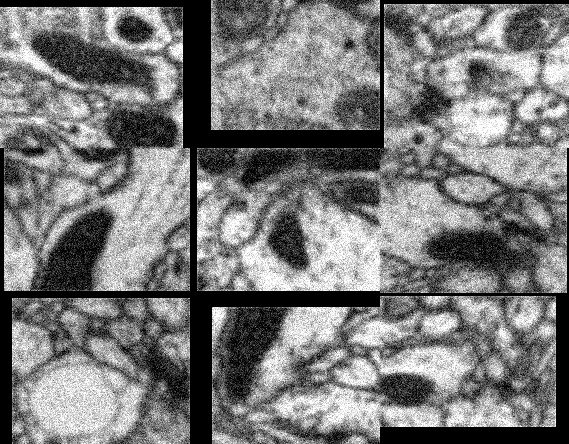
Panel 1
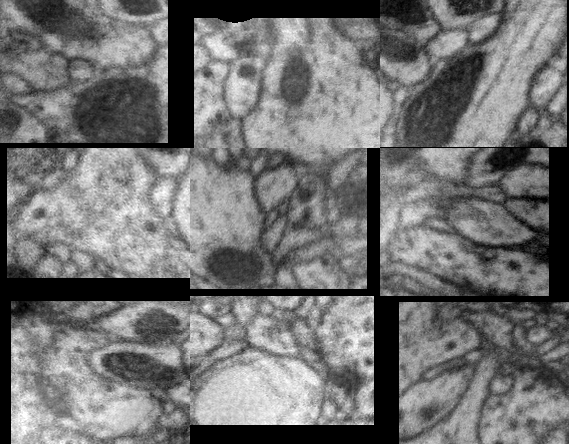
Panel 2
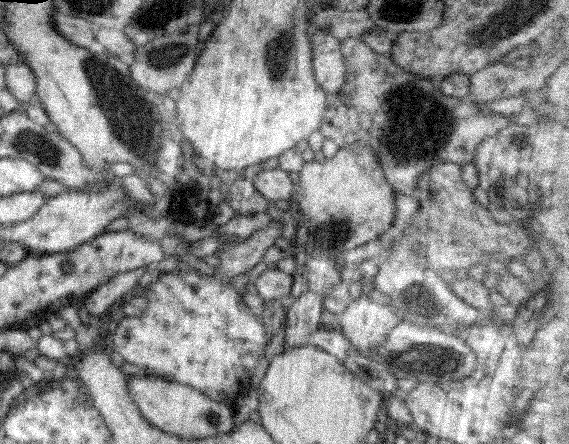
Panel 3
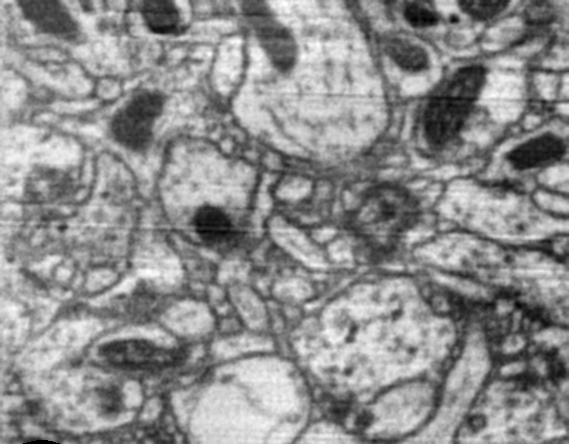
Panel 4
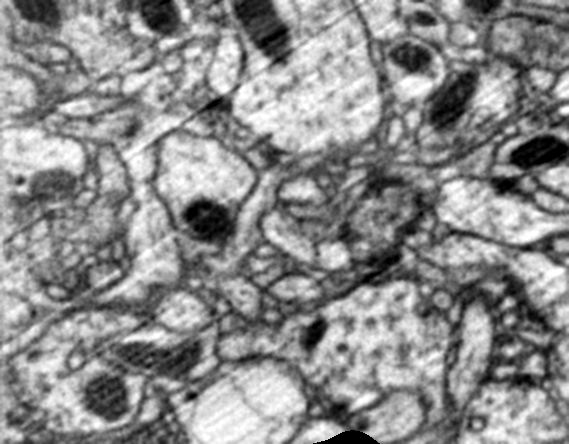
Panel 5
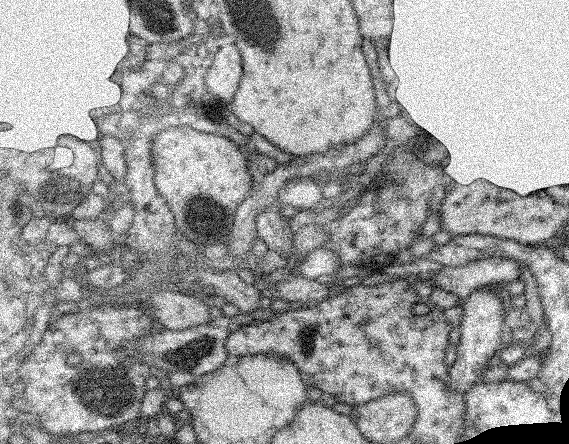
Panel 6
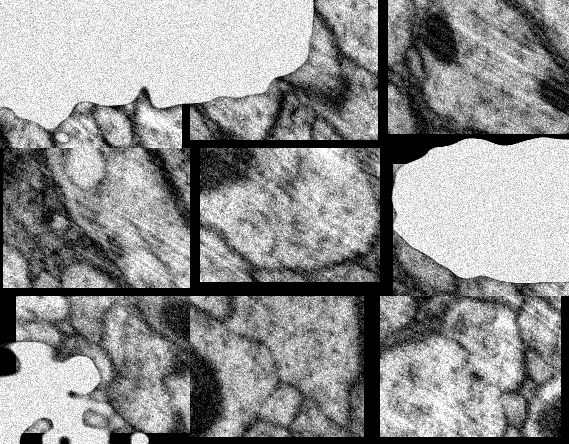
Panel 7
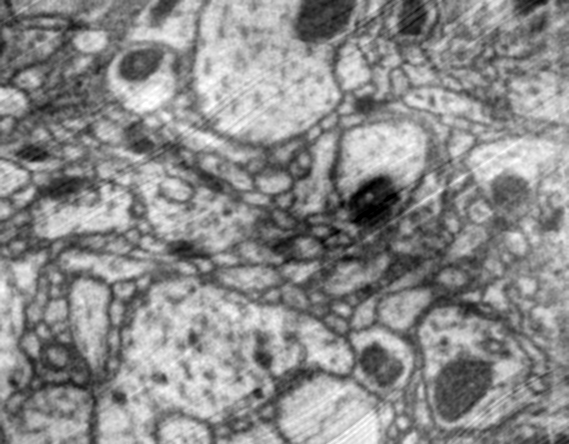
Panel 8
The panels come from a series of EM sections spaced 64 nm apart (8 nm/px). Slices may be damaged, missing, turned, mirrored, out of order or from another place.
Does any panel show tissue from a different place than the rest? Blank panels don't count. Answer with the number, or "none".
7

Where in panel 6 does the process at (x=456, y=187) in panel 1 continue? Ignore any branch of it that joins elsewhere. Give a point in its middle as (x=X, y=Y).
(x=304, y=194)

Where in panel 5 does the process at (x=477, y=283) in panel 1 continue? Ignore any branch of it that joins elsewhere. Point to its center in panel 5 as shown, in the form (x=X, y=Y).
(x=297, y=288)

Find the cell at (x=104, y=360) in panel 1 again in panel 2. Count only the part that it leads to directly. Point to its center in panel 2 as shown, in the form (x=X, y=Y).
(x=265, y=332)

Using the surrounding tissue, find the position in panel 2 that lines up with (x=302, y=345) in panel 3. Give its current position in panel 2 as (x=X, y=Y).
(x=264, y=348)

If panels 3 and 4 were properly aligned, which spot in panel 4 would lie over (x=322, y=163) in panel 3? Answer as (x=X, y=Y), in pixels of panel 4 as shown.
(x=233, y=163)

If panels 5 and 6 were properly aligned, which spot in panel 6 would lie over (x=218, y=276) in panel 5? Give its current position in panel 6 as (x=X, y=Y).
(x=222, y=285)

